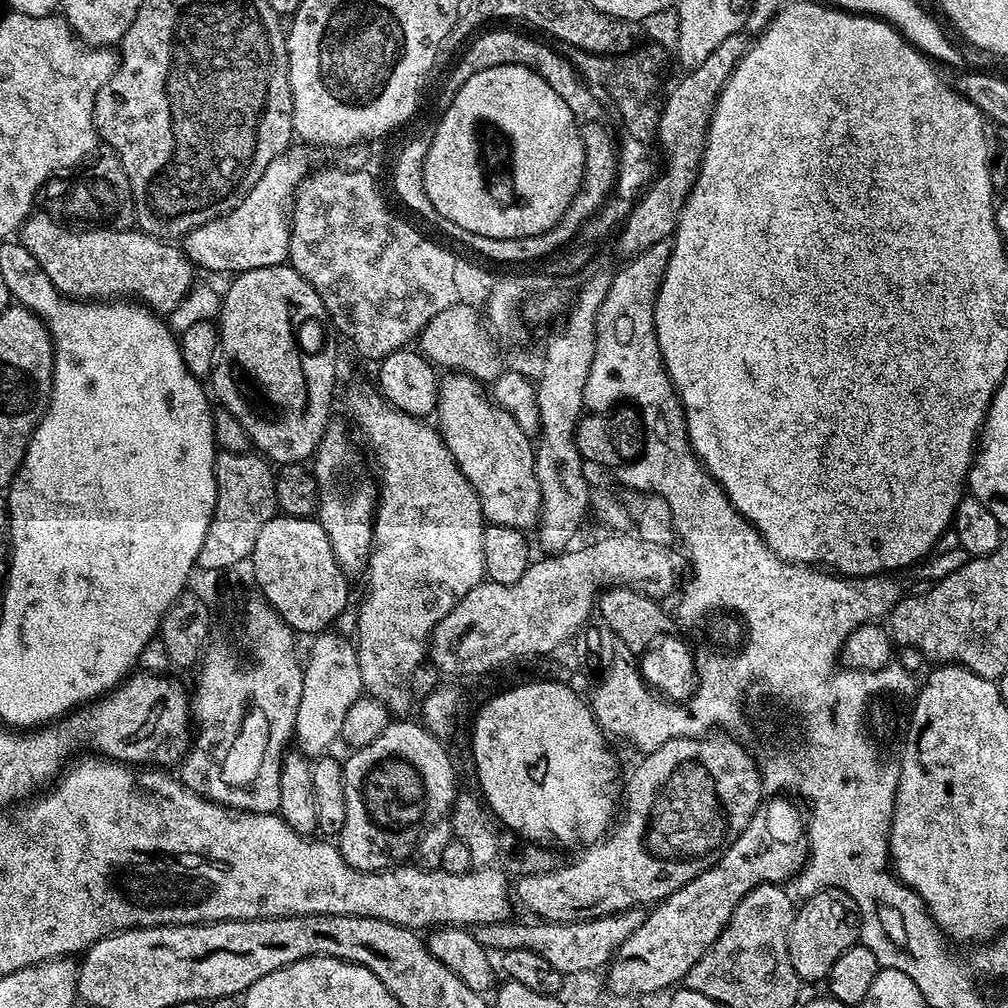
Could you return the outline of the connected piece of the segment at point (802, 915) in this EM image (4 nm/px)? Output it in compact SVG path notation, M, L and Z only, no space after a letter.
M826 888L815 892L796 908L796 917L792 920L788 935L790 962L800 976L801 981L823 981L830 966L852 944L858 940L858 913L856 904L839 888Z

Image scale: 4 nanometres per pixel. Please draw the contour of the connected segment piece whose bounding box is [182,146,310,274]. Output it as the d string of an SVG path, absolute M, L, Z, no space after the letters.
M289 146L281 156L274 158L274 162L270 162L270 166L266 166L266 174L262 174L262 178L258 178L254 190L250 190L250 194L246 194L246 198L233 212L227 212L226 215L203 224L183 237L183 252L197 269L205 268L208 272L239 274L262 266L274 266L287 261L288 243L292 233L290 205L293 203L296 189L300 187L310 172L308 169L309 149L304 146L296 147Z

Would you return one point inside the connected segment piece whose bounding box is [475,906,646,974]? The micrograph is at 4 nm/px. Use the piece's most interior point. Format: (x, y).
(587, 945)

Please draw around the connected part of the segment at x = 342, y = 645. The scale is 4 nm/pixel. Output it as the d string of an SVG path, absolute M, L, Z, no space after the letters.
M325 630L315 637L308 660L303 665L302 702L298 702L298 718L294 744L309 758L319 758L329 751L332 743L340 740L346 710L364 692L362 674L358 670L356 646L351 639L339 636L336 630Z

